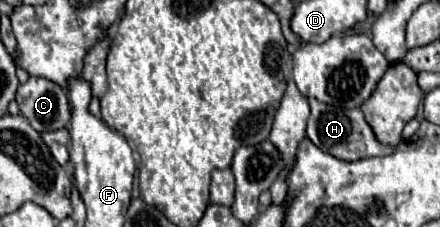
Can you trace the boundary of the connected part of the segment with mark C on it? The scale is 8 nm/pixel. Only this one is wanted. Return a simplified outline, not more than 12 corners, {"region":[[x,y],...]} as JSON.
{"region":[[29,77],[19,85],[21,115],[39,133],[69,123],[59,85]]}

